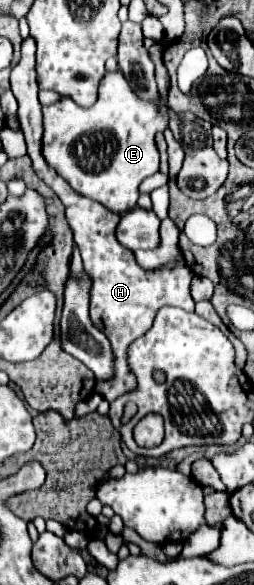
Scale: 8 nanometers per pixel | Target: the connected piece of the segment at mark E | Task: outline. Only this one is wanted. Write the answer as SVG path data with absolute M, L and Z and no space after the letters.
M114 71L114 73L106 73L104 79L100 81L98 101L92 107L84 109L84 107L78 107L70 97L62 97L58 103L42 107L42 113L44 113L42 155L44 155L46 163L58 175L62 175L76 193L106 205L110 211L122 215L122 213L134 209L138 195L140 195L138 185L146 177L150 177L158 171L160 157L158 157L154 133L164 131L168 125L164 103L160 101L160 107L158 107L154 103L138 99L136 93L132 93L128 81L122 77L122 73Z

